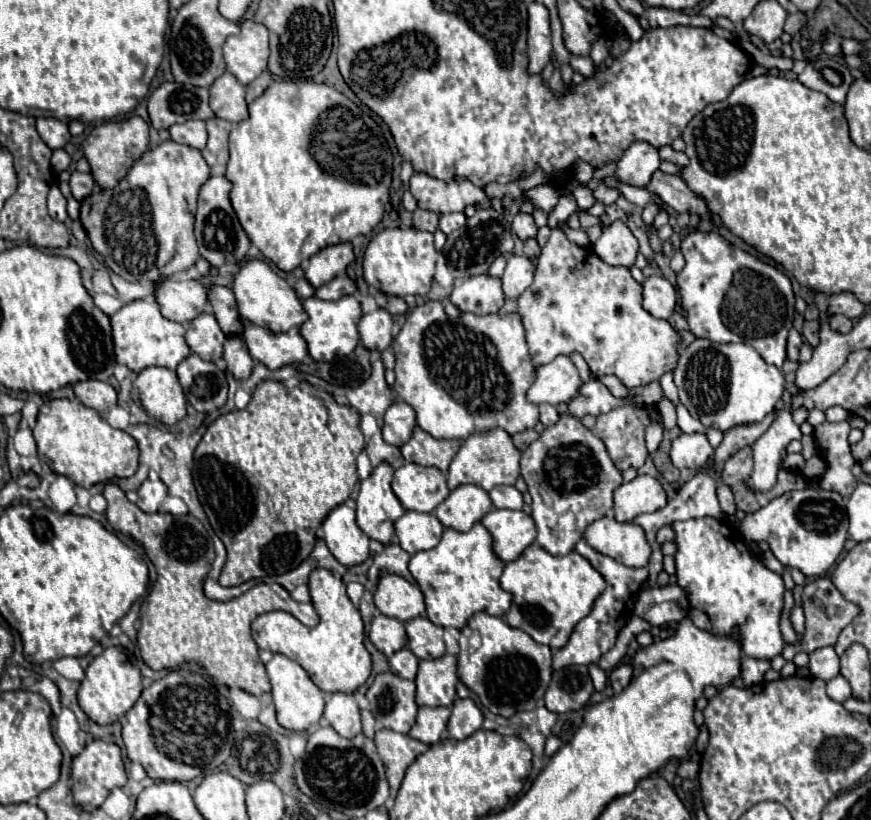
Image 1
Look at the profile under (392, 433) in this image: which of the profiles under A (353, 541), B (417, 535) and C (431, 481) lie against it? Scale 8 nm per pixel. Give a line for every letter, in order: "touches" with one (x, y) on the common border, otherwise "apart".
A: apart
B: apart
C: apart

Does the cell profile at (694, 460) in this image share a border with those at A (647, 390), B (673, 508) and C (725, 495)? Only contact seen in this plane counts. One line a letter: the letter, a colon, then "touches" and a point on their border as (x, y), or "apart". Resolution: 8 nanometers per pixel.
A: apart
B: touches (704, 464)
C: apart

